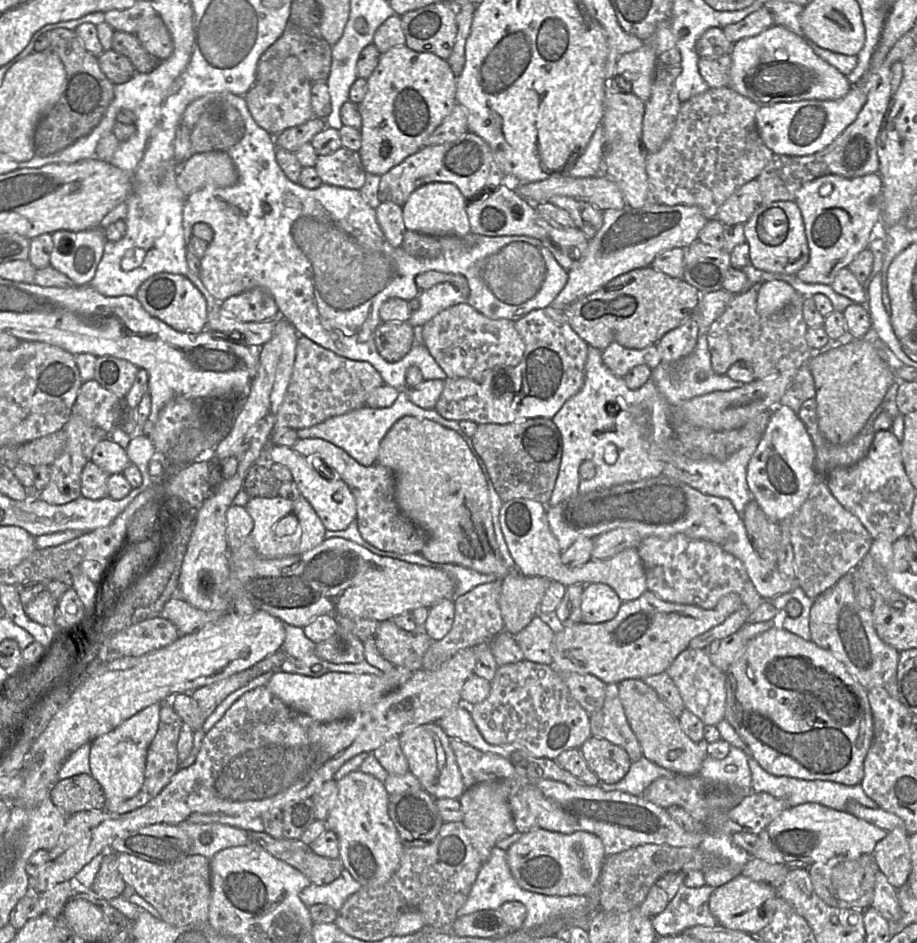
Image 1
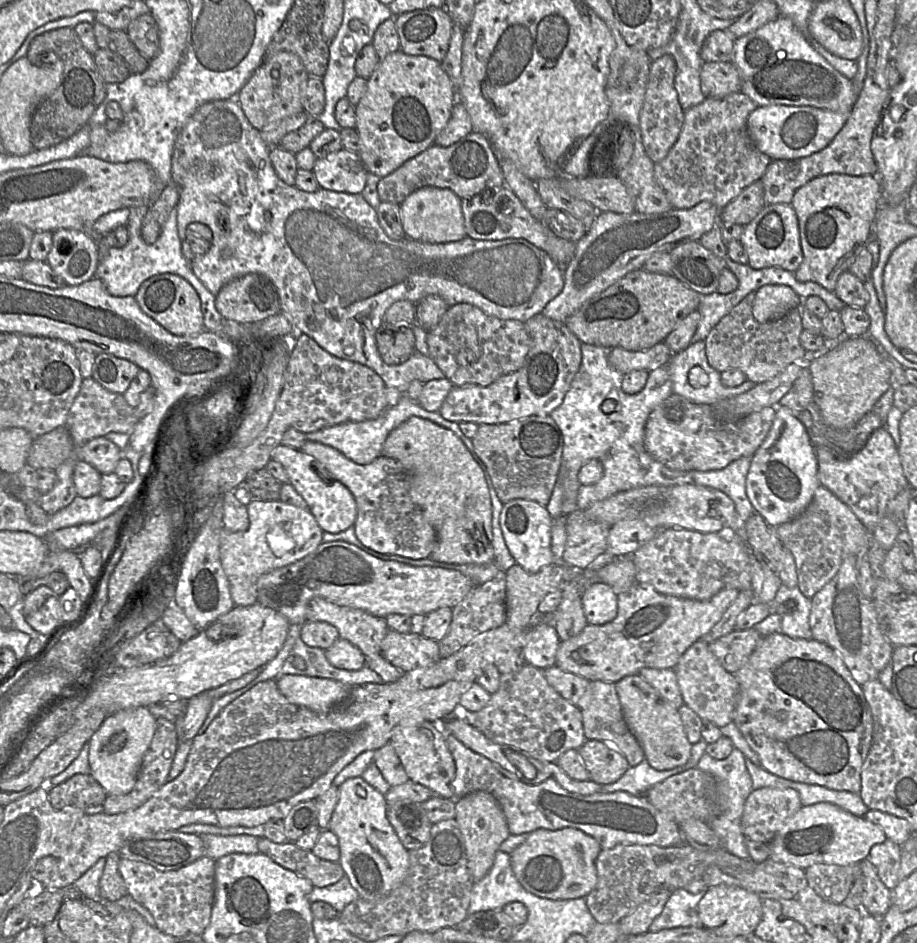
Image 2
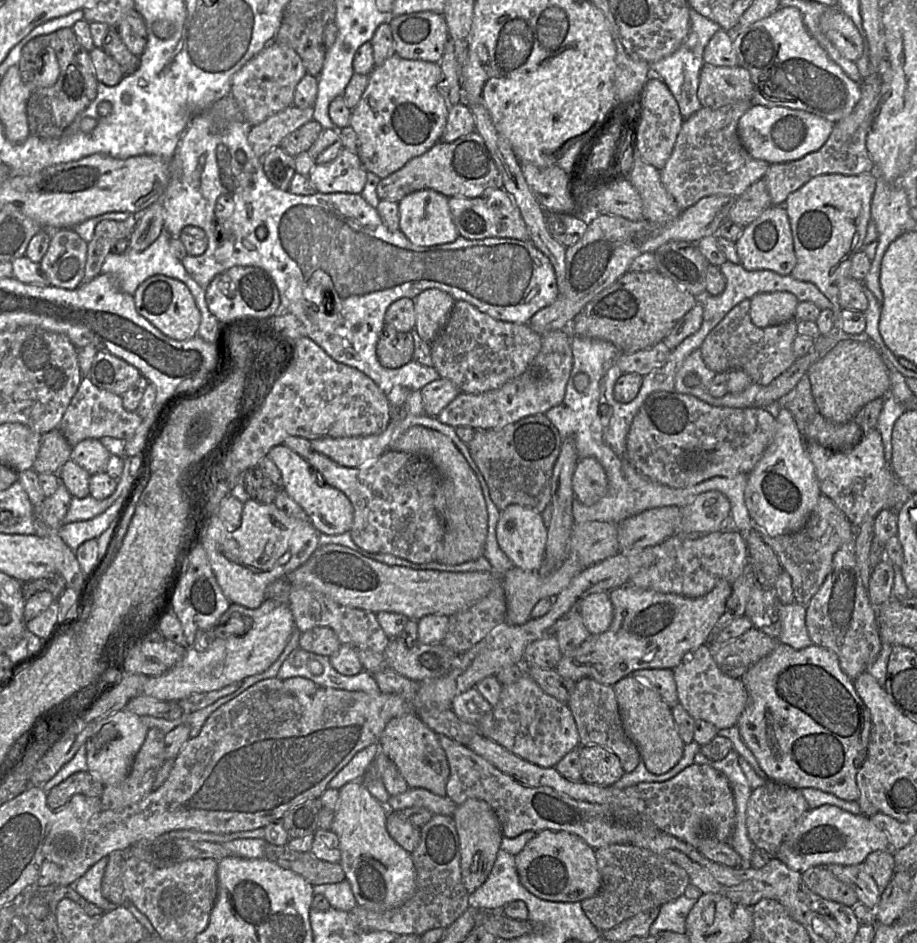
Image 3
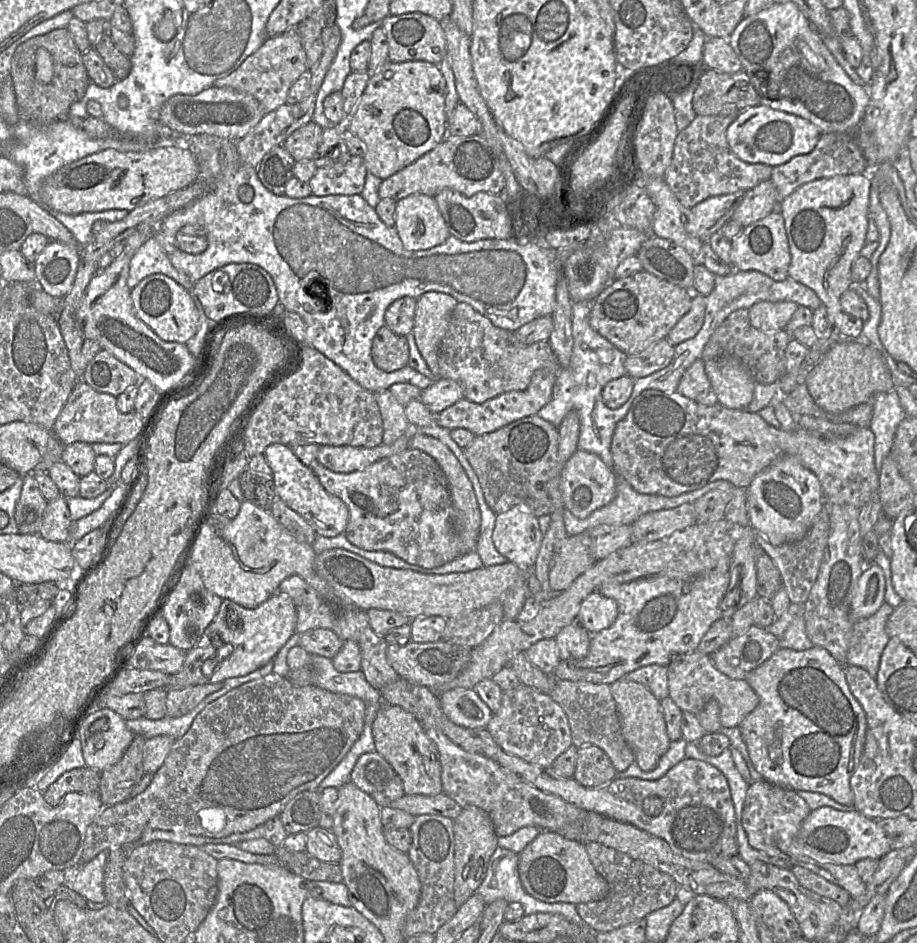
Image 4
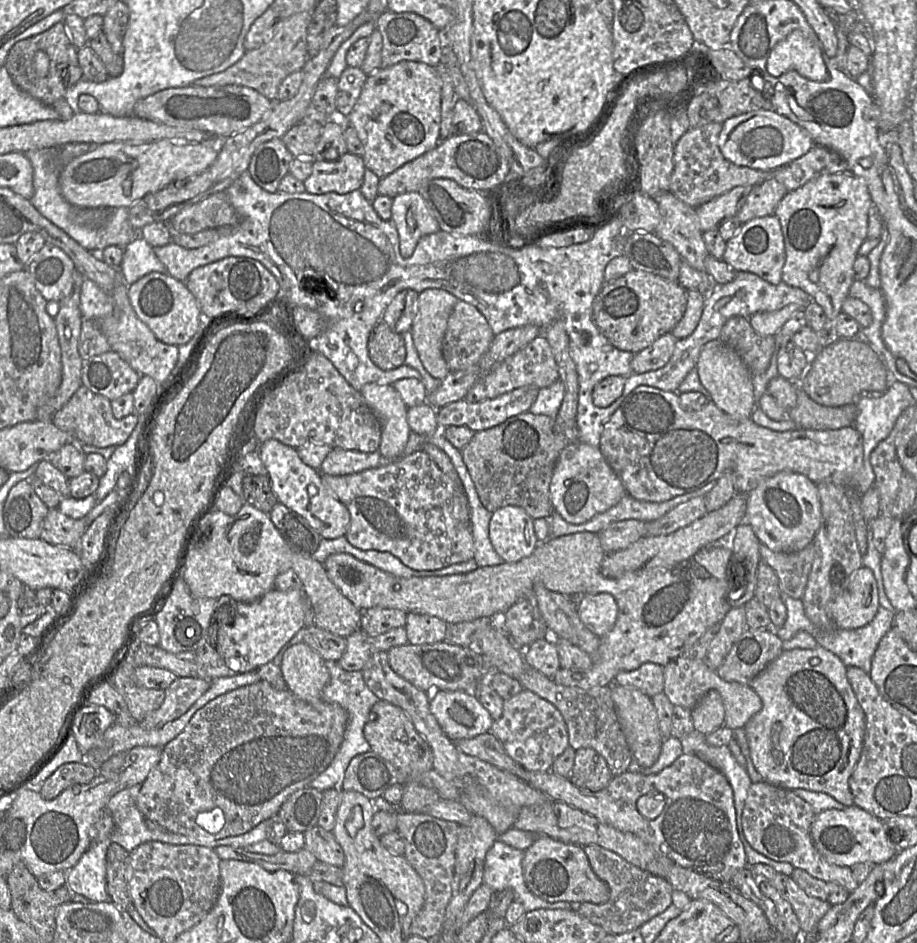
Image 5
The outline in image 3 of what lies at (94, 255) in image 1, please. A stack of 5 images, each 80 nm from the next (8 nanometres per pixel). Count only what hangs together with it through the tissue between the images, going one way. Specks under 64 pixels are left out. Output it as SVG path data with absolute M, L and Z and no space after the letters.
M72 228L51 231L49 248L40 267L49 285L73 290L82 283L85 275L88 243Z

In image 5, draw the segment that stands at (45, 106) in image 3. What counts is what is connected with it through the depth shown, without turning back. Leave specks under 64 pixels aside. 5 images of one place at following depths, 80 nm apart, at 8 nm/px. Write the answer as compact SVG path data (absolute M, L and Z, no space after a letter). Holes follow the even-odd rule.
M58 22L47 31L20 40L13 45L5 66L16 86L43 104L53 106L56 101L65 99L67 92L83 79L77 53L78 48L73 44L66 25ZM38 50L44 51L50 60L49 72L44 77L40 77L34 70L34 56Z

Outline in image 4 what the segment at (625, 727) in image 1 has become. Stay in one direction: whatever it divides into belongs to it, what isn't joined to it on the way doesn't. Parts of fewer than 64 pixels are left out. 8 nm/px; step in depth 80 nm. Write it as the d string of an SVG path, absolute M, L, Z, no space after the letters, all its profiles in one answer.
M556 681L554 688L548 694L560 705L567 716L573 746L580 748L586 745L594 745L601 748L610 758L617 773L627 770L635 761L634 753L622 734L610 685Z

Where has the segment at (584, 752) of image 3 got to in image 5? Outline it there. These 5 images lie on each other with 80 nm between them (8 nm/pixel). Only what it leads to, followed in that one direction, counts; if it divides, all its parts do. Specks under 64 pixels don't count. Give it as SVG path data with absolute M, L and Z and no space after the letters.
M580 748L575 752L574 764L569 780L579 789L598 792L604 789L613 775L606 760L591 748Z

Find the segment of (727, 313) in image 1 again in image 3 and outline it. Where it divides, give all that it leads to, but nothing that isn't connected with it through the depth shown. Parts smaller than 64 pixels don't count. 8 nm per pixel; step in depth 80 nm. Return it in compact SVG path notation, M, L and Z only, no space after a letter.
M751 299L743 300L735 306L724 319L707 335L700 350L706 366L715 373L728 372L730 370L742 370L747 373L753 383L761 386L770 384L774 379L784 373L798 358L793 352L793 342L798 336L796 319L779 325L759 328L750 318Z

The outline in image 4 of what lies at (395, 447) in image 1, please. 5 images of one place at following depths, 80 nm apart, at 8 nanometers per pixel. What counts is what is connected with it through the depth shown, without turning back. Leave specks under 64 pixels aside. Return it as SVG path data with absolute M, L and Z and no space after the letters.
M415 435L409 442L410 449L418 449L435 459L446 476L452 503L453 527L459 540L459 556L475 550L481 525L481 513L477 498L465 470L456 456L441 441L427 435Z

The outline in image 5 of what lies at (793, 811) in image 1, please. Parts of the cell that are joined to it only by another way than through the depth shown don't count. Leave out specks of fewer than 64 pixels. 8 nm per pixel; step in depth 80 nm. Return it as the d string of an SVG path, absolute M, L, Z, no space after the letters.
M853 804L844 810L827 809L816 814L811 825L815 848L829 862L852 867L857 863L882 864L892 859L899 850L890 840L884 821Z

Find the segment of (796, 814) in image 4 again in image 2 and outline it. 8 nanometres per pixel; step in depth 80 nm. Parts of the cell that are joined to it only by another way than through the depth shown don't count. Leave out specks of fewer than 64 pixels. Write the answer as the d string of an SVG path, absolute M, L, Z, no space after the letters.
M762 787L748 795L741 817L742 832L747 839L769 844L784 822L802 807L799 794L792 788Z

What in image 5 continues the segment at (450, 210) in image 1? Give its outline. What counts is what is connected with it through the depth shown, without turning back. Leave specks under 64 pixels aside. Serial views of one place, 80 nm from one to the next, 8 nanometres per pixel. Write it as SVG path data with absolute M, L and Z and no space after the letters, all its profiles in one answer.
M418 192L399 194L392 199L391 220L398 231L400 253L408 258L420 238L438 232L440 226Z

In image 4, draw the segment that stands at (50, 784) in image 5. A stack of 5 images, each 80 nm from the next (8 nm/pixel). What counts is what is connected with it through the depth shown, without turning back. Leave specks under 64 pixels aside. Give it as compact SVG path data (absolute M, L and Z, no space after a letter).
M83 766L63 773L44 792L44 800L51 806L59 804L70 792L99 793L100 772Z

